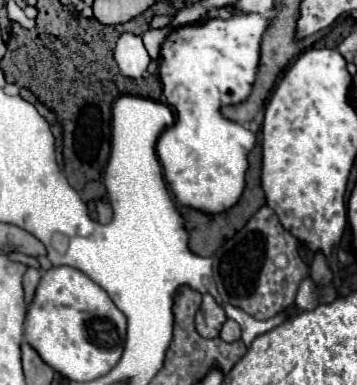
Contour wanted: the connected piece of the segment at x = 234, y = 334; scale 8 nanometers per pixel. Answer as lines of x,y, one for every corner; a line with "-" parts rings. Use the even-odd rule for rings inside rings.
228,320
228,322
222,326
220,338
226,340
226,342
234,342
234,340
238,340
238,338
240,338
240,326
238,326
234,320

